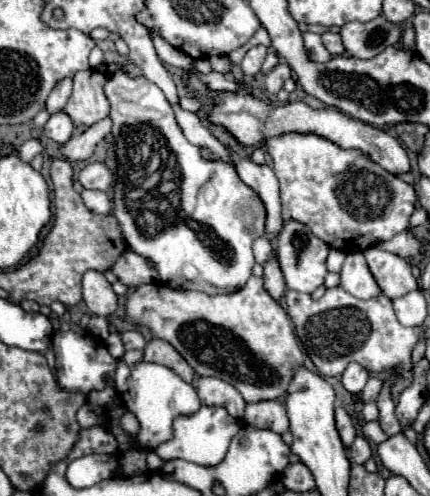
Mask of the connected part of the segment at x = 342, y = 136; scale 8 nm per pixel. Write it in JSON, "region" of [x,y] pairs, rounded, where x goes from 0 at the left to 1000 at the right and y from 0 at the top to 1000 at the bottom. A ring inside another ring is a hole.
{"region":[[[437,151],[437,175],[447,183],[460,183],[470,196],[493,196],[498,200],[498,220],[488,228],[488,244],[521,252],[558,288],[567,292],[605,292],[609,280],[619,276],[642,276],[656,268],[674,268],[674,264],[693,264],[693,268],[735,268],[749,272],[777,288],[786,288],[800,300],[837,300],[847,308],[860,313],[860,321],[870,321],[879,333],[888,333],[902,349],[912,353],[935,353],[953,345],[953,321],[940,304],[940,296],[926,288],[926,280],[916,280],[912,272],[902,272],[898,264],[865,256],[847,244],[828,244],[814,240],[800,228],[781,228],[772,220],[726,220],[712,208],[670,208],[660,216],[637,216],[633,208],[614,208],[586,192],[558,192],[558,188],[507,188],[507,183],[488,183],[470,163],[460,163],[456,155]]]}

